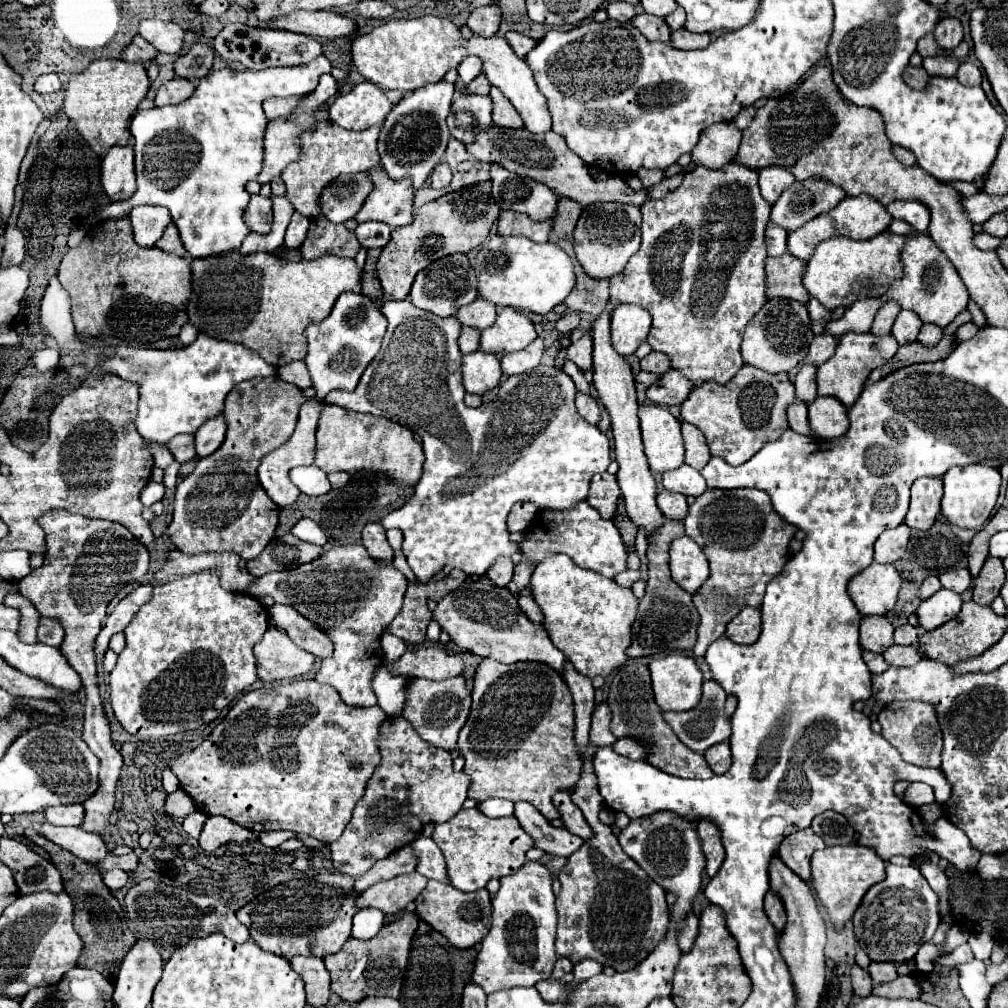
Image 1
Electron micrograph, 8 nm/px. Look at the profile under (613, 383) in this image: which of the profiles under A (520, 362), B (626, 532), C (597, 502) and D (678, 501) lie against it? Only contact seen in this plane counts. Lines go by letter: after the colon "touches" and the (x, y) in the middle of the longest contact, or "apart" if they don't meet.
A: apart
B: touches (628, 514)
C: touches (618, 486)
D: touches (658, 505)

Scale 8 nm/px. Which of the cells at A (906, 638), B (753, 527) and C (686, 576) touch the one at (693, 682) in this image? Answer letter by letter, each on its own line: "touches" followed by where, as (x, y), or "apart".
A: apart
B: touches (693, 657)
C: apart

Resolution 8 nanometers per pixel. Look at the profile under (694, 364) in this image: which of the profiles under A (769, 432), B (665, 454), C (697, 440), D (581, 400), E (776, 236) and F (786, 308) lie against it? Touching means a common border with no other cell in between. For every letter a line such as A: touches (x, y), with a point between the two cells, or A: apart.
A: touches (719, 382)
B: apart
C: apart
D: apart
E: touches (764, 239)
F: touches (744, 331)

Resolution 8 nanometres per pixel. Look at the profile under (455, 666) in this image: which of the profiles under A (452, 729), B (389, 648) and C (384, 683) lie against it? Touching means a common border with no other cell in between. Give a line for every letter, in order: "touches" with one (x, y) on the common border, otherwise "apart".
A: touches (434, 679)
B: touches (398, 657)
C: touches (394, 673)

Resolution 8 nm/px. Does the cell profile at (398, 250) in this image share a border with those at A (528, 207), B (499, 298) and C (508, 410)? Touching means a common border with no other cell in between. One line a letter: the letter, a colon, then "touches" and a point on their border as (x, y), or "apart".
A: touches (492, 197)
B: touches (481, 244)
C: touches (396, 299)

